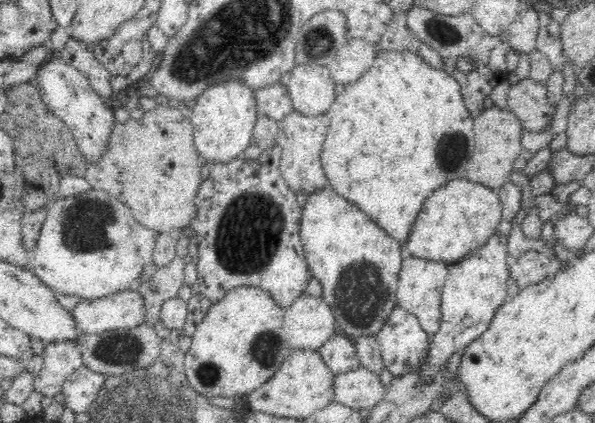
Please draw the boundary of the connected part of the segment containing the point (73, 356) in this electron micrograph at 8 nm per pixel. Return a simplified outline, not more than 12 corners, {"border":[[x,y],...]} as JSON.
{"border":[[78,342],[40,349],[44,363],[33,388],[45,397],[83,366]]}

